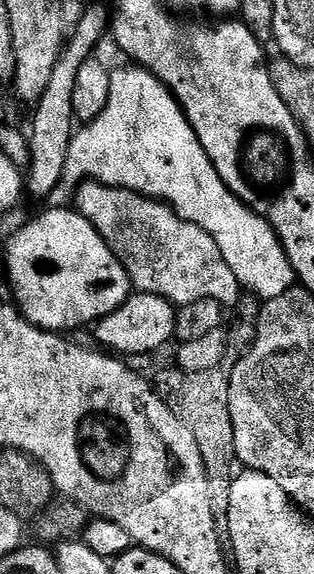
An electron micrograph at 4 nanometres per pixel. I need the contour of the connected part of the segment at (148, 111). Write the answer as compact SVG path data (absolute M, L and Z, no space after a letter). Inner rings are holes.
M129 66L133 68L113 68L110 71L111 78L111 94L107 98L107 106L103 110L103 114L99 114L94 120L88 121L84 126L78 127L73 134L73 141L67 150L67 166L65 167L65 180L73 183L73 186L80 185L82 182L100 182L108 184L110 188L124 188L131 192L139 192L142 196L156 198L169 205L177 215L185 220L190 220L193 224L198 224L204 232L212 236L215 243L219 246L219 250L223 254L223 258L227 262L227 266L231 266L231 270L235 274L235 278L241 283L242 289L254 292L257 296L262 296L262 301L268 302L279 298L283 293L288 292L295 284L295 273L293 264L289 261L289 255L285 252L285 245L281 243L278 235L273 230L272 224L268 220L262 218L252 207L246 206L241 202L233 202L233 205L226 210L222 216L213 216L213 180L215 184L215 173L212 164L206 159L205 147L201 144L201 140L195 134L192 125L189 124L185 112L181 109L173 93L156 80L149 72L140 66Z

